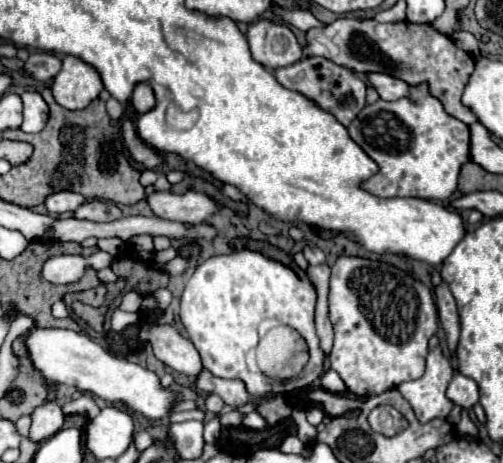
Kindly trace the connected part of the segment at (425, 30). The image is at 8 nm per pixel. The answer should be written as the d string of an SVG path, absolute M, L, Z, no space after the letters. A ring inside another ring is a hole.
M342 17L326 27L310 29L306 33L306 37L308 37L308 45L304 47L306 57L324 57L338 65L354 69L358 73L386 71L388 75L394 75L394 77L406 81L408 85L422 83L428 79L432 93L436 97L440 97L448 115L460 119L466 125L472 125L478 121L476 115L466 105L462 105L462 93L474 71L474 59L470 53L458 49L450 37L434 31L432 25L412 25L412 29L410 29L410 25L404 21L402 23L378 23L374 19L358 21L358 19ZM438 63L442 63L446 67L446 71L442 71L442 73L438 71L432 75L434 65L438 65ZM450 69L454 69L456 73L450 75ZM434 79L440 85L436 85Z

